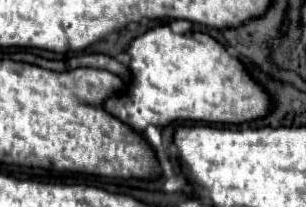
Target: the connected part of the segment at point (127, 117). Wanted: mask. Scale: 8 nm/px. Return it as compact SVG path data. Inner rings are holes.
M160 25L136 37L128 47L128 55L132 57L128 67L134 73L134 81L126 83L128 93L116 95L106 101L106 111L114 113L114 117L136 131L144 131L150 123L156 127L166 127L178 119L240 125L246 121L262 119L274 109L270 93L252 79L248 69L236 57L232 57L224 45L220 45L206 33L172 33L170 27Z

